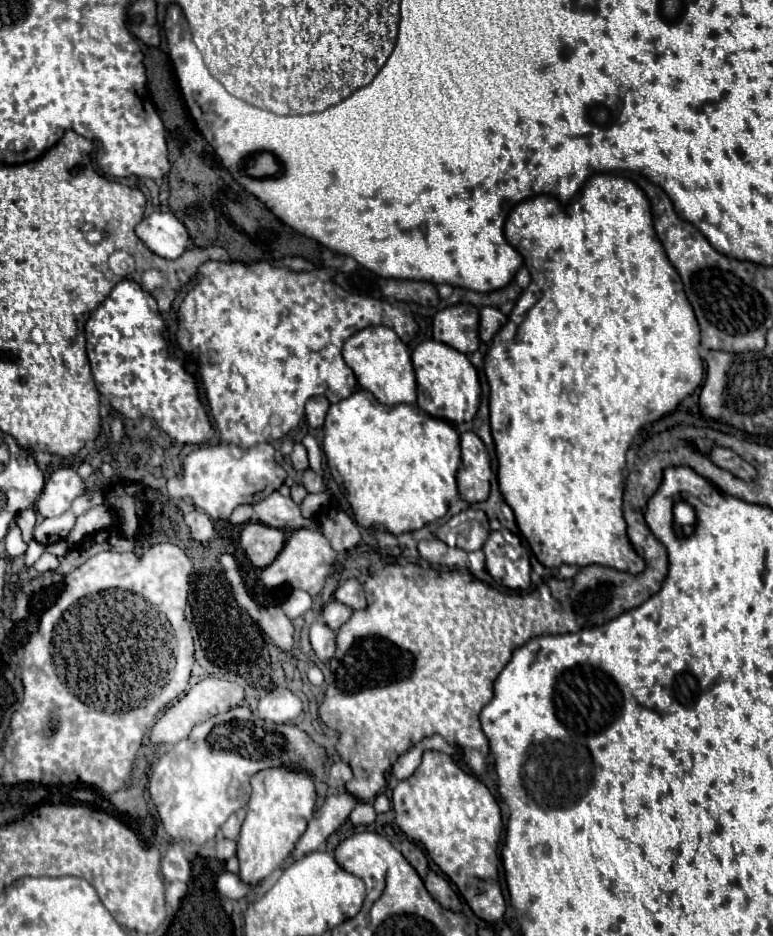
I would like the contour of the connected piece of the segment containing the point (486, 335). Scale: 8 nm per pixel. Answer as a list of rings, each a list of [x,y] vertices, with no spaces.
[[[482,307],[480,309],[480,339],[488,343],[504,323],[506,323],[506,315],[500,313],[496,307]]]

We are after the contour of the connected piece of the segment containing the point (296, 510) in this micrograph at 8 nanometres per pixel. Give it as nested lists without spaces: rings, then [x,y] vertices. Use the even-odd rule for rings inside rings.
[[[274,491],[270,497],[254,505],[254,513],[260,523],[266,523],[276,529],[300,529],[300,527],[318,527],[314,519],[304,519],[300,507],[290,499]]]

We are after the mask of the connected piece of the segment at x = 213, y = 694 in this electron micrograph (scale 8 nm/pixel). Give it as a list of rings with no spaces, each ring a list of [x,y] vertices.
[[[206,677],[202,681],[198,681],[176,705],[172,705],[154,725],[152,733],[150,733],[150,741],[154,745],[164,745],[164,743],[178,743],[182,737],[186,737],[190,733],[190,729],[218,713],[226,713],[234,707],[240,705],[240,701],[244,701],[244,689],[238,683],[230,683],[224,679],[214,679],[214,677]]]

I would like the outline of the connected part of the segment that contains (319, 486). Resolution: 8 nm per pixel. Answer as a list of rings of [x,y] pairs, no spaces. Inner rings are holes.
[[[306,469],[302,475],[302,485],[306,487],[308,493],[320,493],[324,491],[324,483],[322,477],[318,477],[316,473],[312,473],[312,469]]]

